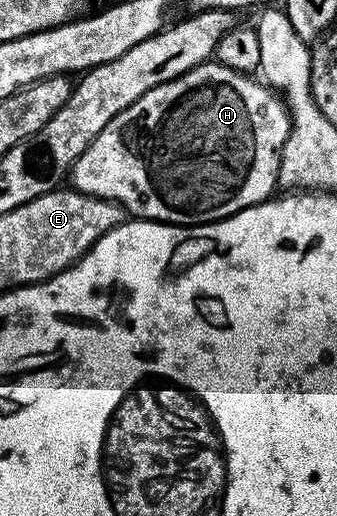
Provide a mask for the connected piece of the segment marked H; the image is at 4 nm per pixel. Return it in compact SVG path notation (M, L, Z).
M209 59L203 65L186 71L178 79L167 81L146 91L146 95L142 95L142 99L130 103L130 107L126 107L126 111L114 115L114 119L110 119L110 123L106 123L106 127L102 127L102 131L98 131L98 135L92 140L90 147L86 147L86 151L82 151L79 159L72 164L70 185L71 188L91 197L100 197L104 201L115 201L136 219L162 221L166 225L208 225L212 221L220 221L223 217L234 215L251 205L261 205L277 192L280 176L280 152L288 138L289 124L290 118L283 100L267 84L261 83L255 76L228 69L219 61Z

